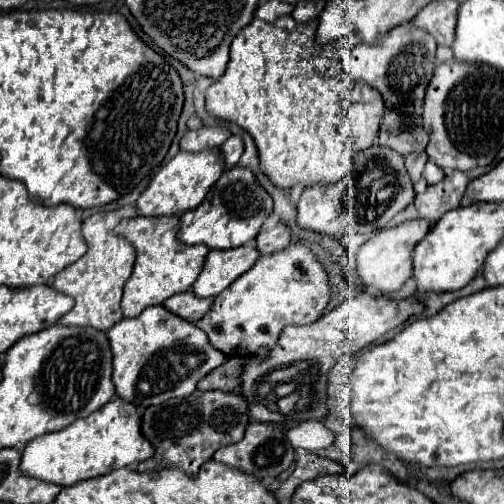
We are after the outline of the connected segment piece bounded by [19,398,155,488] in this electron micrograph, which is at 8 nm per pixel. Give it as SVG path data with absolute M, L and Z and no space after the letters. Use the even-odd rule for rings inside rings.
M113 398L111 402L107 402L107 406L95 410L95 414L75 420L71 426L59 432L43 434L27 442L21 454L19 470L29 478L65 488L89 478L109 474L117 468L135 466L151 458L155 452L153 446L141 436L139 426L141 414L137 412L137 408L121 398Z

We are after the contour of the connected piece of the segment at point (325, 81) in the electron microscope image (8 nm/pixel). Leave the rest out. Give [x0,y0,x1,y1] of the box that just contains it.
[205,16,383,190]

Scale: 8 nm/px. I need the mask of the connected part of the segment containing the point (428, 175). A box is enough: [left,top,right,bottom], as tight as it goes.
[423,160,445,186]

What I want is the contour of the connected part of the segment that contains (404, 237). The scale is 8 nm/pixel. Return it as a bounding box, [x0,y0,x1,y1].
[355,220,429,296]

